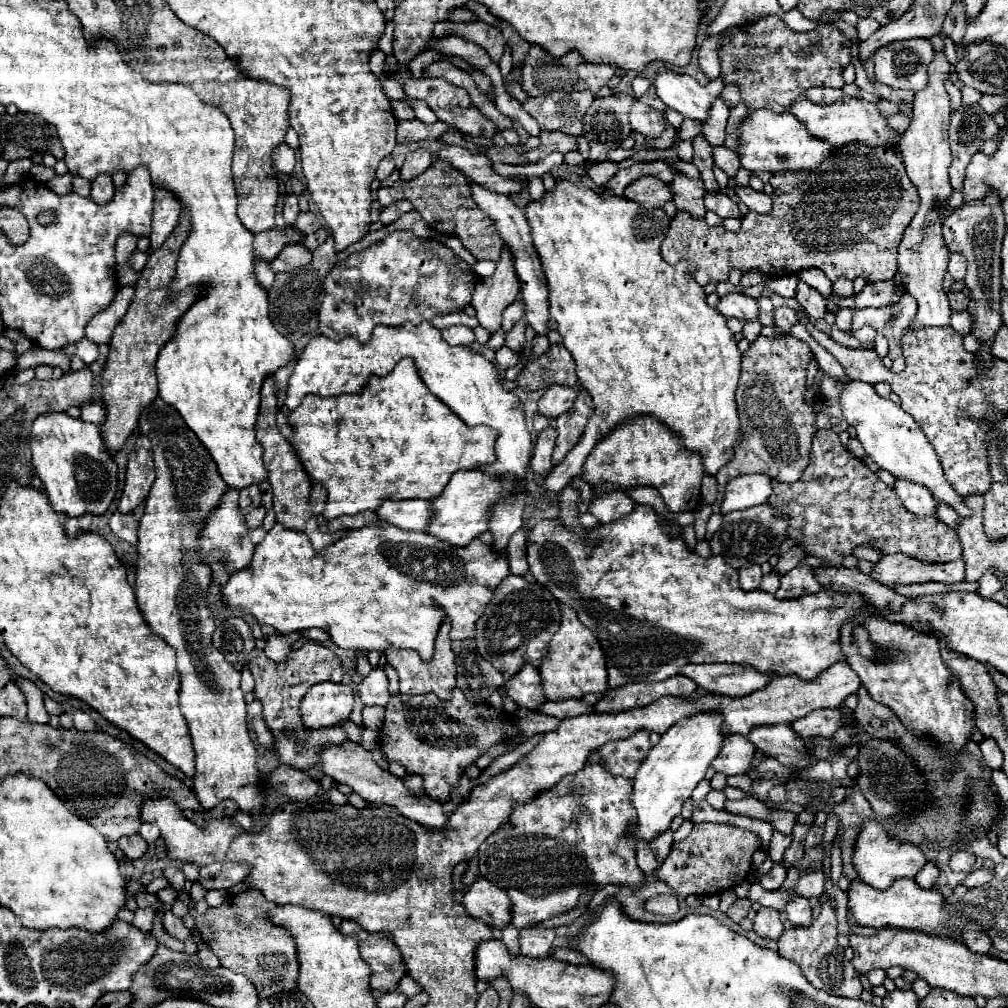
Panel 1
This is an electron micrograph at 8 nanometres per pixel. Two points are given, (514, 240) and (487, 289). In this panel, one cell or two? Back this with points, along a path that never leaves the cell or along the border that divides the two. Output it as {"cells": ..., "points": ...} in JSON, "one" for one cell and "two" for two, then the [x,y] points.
{"cells":"two","points":[[504,247],[507,248],[508,253],[511,255],[512,269],[516,272],[516,275],[518,276],[520,282],[520,295]]}

